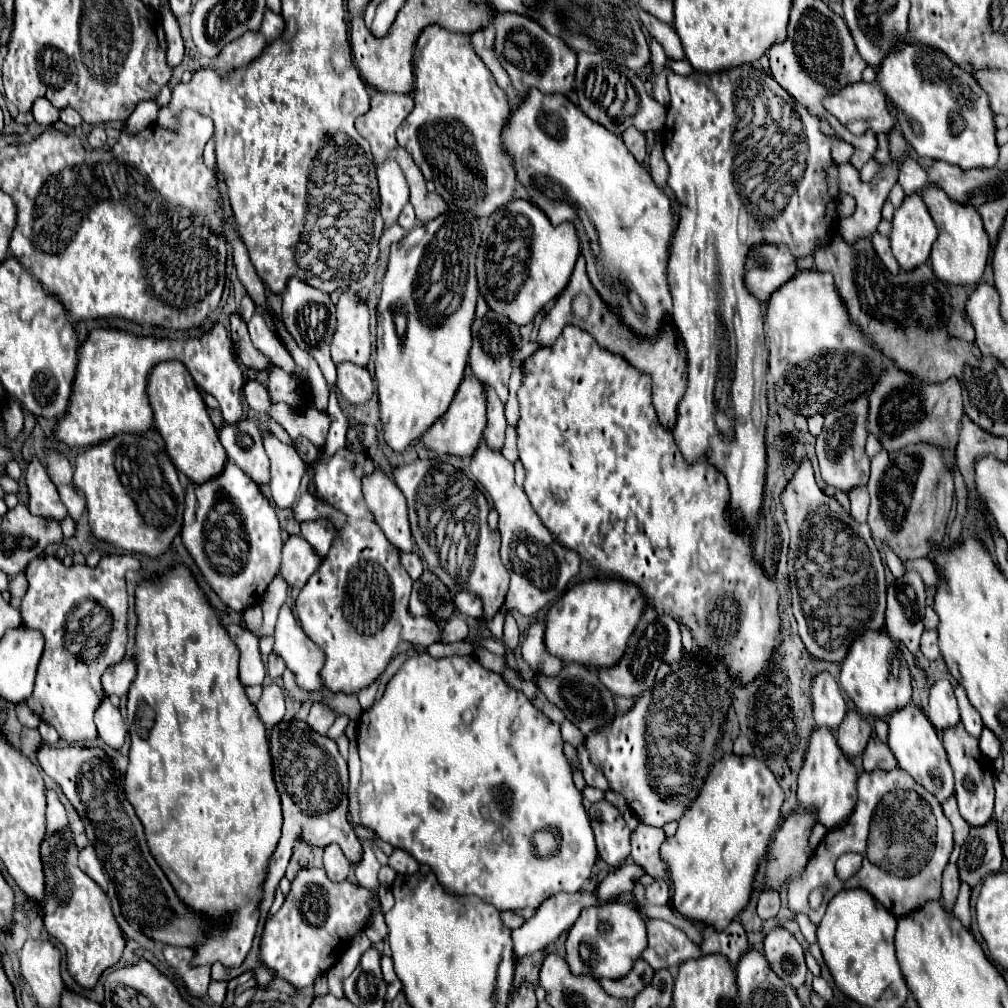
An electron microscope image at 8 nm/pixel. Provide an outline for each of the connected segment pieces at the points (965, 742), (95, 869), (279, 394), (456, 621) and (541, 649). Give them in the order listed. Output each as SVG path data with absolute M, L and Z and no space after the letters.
M958 723L954 729L948 729L942 733L944 747L948 753L950 767L954 771L956 779L956 799L958 799L958 809L960 815L972 825L972 827L982 827L992 819L994 811L994 787L992 787L992 763L982 755L978 747L978 739L974 739L962 723Z
M90 845L78 851L78 865L88 877L92 877L102 889L106 889L108 881L106 881L106 875L104 875L104 869L102 869L102 865L100 865L100 861L98 861L98 857L92 851Z
M270 367L268 393L270 393L272 403L284 401L292 409L298 409L302 405L302 401L304 401L302 387L296 383L296 379L292 379L292 375L288 375L286 371L278 371L276 367Z
M454 615L448 619L448 623L442 629L442 643L454 643L454 641L464 641L468 637L468 625L462 617Z
M528 627L528 633L526 633L524 645L522 645L522 657L534 673L554 677L560 673L564 663L560 659L556 659L554 655L548 655L542 637L544 635L540 631L532 631L532 627Z

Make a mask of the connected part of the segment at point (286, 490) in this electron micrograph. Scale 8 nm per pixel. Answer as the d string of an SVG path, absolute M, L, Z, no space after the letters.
M274 435L264 437L264 445L272 463L270 495L280 509L290 509L298 499L298 487L304 477L304 461L296 453L294 445L282 443Z

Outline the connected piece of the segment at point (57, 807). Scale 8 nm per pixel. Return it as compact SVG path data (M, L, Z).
M54 791L46 793L46 819L48 819L48 833L58 833L66 829L68 823L66 809Z

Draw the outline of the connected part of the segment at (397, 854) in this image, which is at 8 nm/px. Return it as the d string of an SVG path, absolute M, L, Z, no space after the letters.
M394 849L394 853L388 857L388 863L398 873L416 873L418 867L420 867L418 861L412 855L408 855L406 851L402 851L402 849Z

